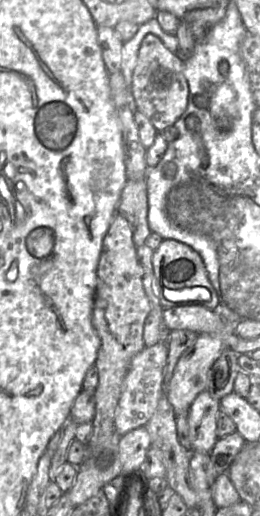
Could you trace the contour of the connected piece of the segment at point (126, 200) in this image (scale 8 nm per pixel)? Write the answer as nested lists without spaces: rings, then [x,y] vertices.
[[[146,179],[127,180],[117,206],[117,213],[129,223],[136,248],[144,245],[151,234],[148,224],[147,194]]]

